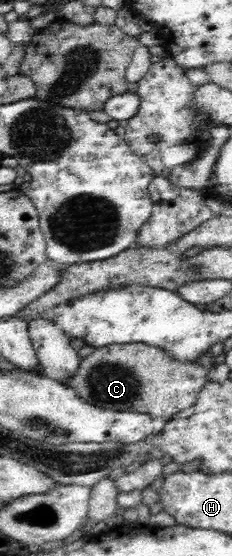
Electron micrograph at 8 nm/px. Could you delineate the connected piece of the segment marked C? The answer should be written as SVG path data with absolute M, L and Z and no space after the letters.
M127 343L122 345L108 345L96 348L93 353L81 358L74 375L66 379L65 385L84 401L98 407L100 410L136 411L150 415L158 424L170 422L174 415L189 409L198 399L198 393L208 382L208 373L212 368L212 355L210 351L202 355L196 363L180 363L172 361L163 354L161 349L146 345L145 343Z

